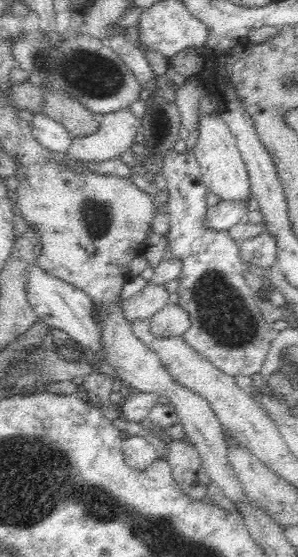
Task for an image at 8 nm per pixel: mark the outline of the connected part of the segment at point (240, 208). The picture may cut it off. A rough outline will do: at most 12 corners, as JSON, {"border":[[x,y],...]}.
{"border":[[220,201],[207,208],[209,232],[226,232],[243,222],[254,207]]}

